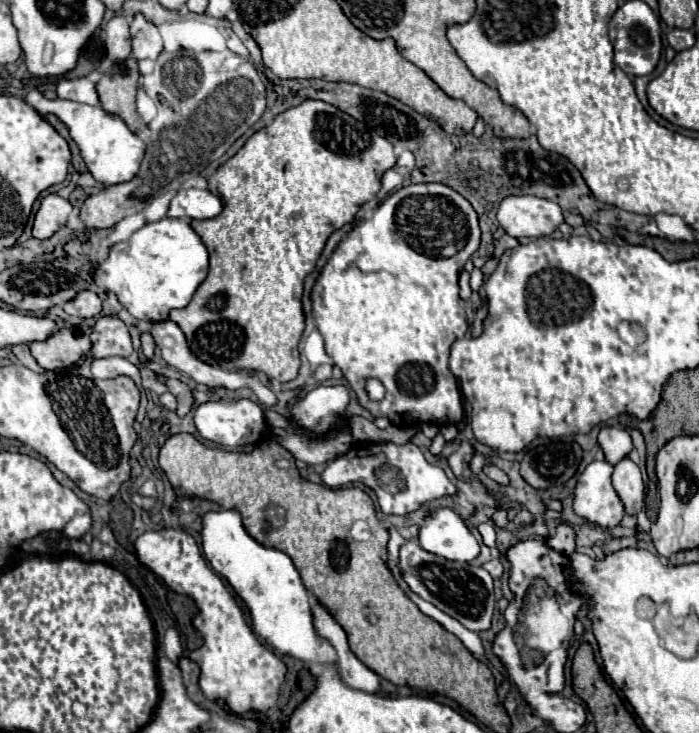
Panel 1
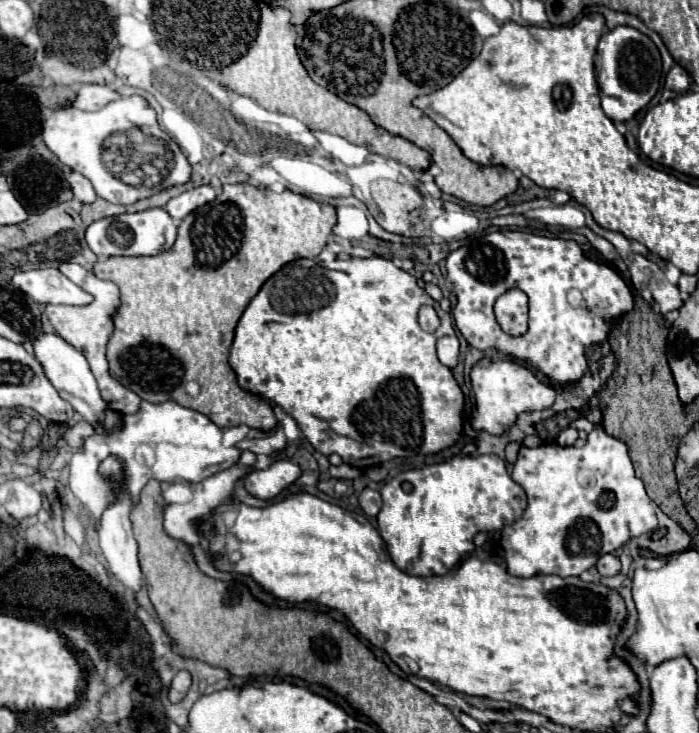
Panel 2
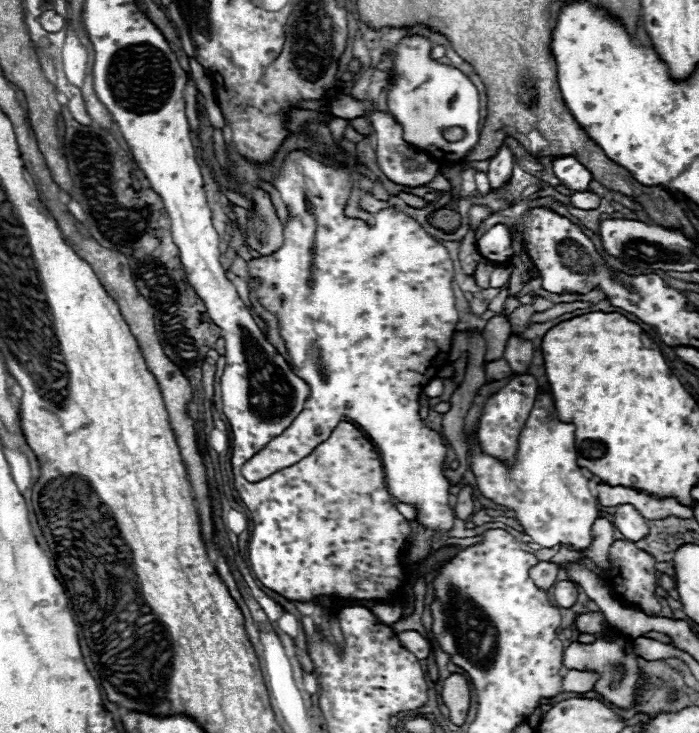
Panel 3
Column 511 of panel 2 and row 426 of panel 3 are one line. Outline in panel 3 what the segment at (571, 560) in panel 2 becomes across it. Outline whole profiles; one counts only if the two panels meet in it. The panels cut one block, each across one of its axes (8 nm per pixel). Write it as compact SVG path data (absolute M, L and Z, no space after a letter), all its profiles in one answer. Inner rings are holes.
M538 394L534 408L520 432L520 440L518 440L518 454L516 454L516 462L512 466L512 470L504 468L500 464L500 460L482 454L478 442L474 442L474 458L472 458L472 472L476 476L476 484L478 490L490 498L496 504L506 506L508 510L516 512L516 518L520 520L524 532L540 546L544 548L552 548L554 540L556 544L564 544L572 550L586 550L592 544L592 526L594 520L598 518L598 502L596 498L590 494L588 490L588 480L582 476L580 466L576 464L576 448L574 448L574 426L572 424L564 424L558 420L556 416L556 408L554 402L550 398L550 394Z

